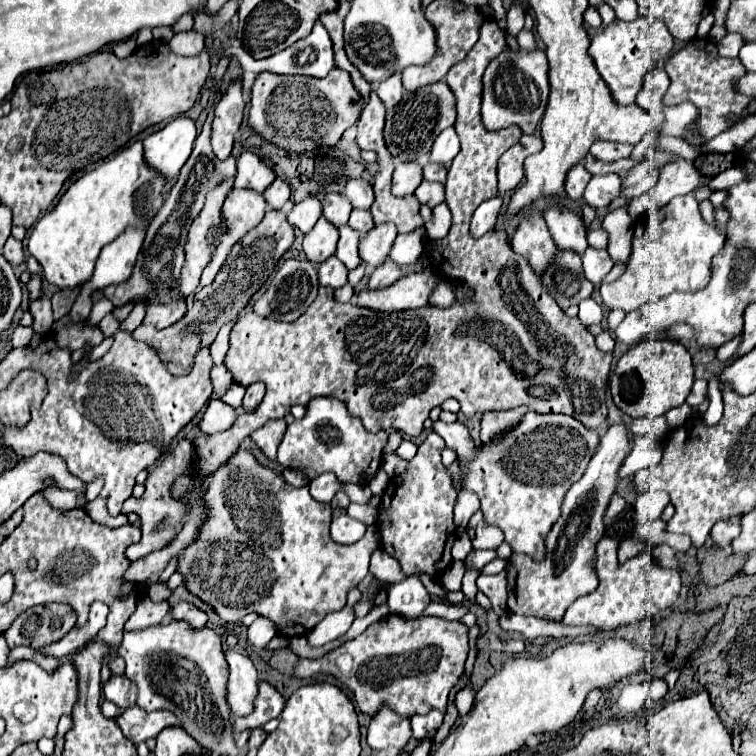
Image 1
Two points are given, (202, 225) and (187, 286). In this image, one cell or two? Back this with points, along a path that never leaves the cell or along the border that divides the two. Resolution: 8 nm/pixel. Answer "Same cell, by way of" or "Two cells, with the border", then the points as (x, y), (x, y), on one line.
Same cell, by way of (194, 256)

